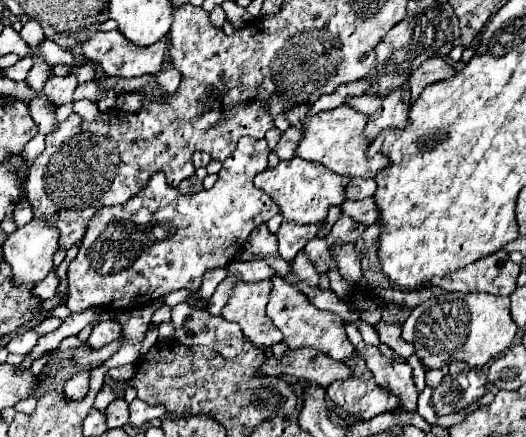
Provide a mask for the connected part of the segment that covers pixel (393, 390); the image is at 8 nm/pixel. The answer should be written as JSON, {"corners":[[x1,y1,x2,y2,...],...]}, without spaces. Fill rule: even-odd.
{"corners":[[346,323,346,335,350,343,354,345,356,353,366,361,366,367,372,371,374,381,386,389,390,395,396,395,400,399,394,413,410,413,410,407,416,407,418,403,418,389,412,379,412,367,408,363,396,363,392,359,386,359,378,347,368,345,362,341,360,331,354,323]]}

